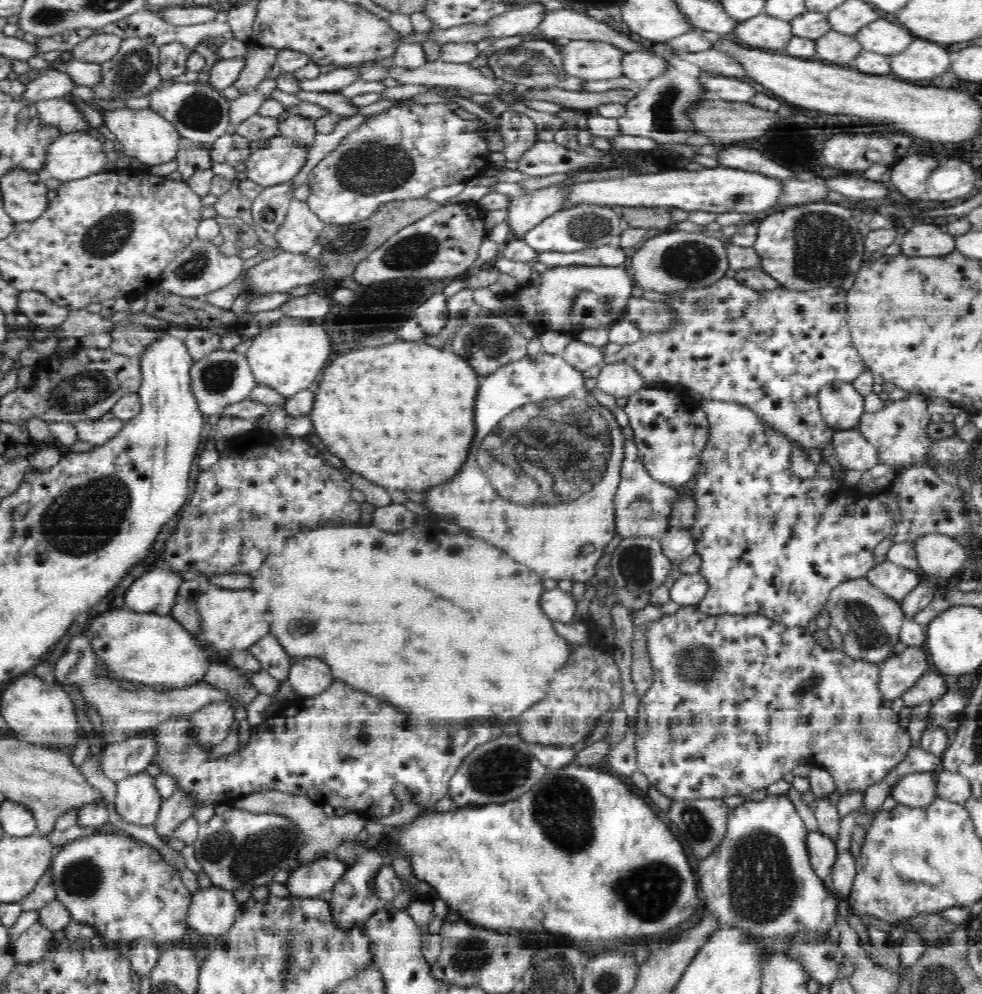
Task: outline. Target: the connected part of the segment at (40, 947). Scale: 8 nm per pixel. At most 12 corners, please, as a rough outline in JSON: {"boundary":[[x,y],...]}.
{"boundary":[[36,922],[11,943],[15,964],[34,964],[50,950],[53,931]]}

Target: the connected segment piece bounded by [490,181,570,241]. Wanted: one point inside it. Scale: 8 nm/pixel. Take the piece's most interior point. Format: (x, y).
(527, 208)

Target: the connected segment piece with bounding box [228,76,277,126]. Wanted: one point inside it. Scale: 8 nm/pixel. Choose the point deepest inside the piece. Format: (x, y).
(246, 105)

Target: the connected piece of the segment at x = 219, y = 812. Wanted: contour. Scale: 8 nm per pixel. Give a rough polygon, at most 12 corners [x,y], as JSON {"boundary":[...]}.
{"boundary":[[238,805],[199,824],[212,885],[240,905],[299,864],[301,827]]}

